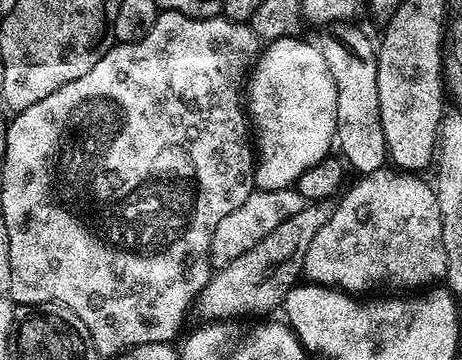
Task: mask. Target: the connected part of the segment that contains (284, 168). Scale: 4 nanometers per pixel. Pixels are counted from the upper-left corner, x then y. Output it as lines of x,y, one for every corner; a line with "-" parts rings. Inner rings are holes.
298,36
282,37
276,41
270,42
260,52
253,68
249,73
249,80
245,85
245,109
249,114
250,124
253,126
254,136
257,138
257,145
263,148
263,154
260,152
257,157
255,167
255,183
261,189
285,189
294,186
295,180
298,179
305,171
309,171
309,167
313,167
317,163
321,163
332,152
333,146
336,144
335,128
337,127
337,87
335,80
331,74
331,69
327,65
327,59
324,50
318,49
315,45
310,45
307,41
299,41

